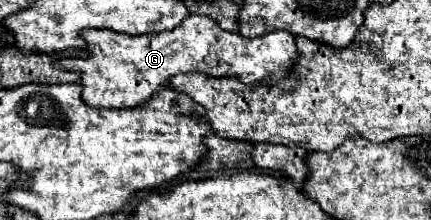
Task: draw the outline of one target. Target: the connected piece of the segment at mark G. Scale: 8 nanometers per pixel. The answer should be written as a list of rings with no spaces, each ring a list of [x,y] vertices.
[[[189,16],[183,24],[179,24],[171,32],[159,32],[159,34],[139,34],[129,36],[125,32],[115,30],[91,30],[83,32],[83,38],[87,40],[87,52],[89,58],[63,58],[59,62],[65,70],[79,70],[81,72],[81,84],[83,84],[83,100],[91,104],[93,108],[135,108],[145,104],[157,90],[169,86],[169,78],[179,72],[203,72],[215,78],[223,76],[237,76],[245,84],[261,84],[265,78],[271,78],[271,84],[291,78],[295,74],[295,64],[299,58],[297,42],[291,32],[275,30],[267,36],[259,38],[245,38],[241,34],[233,34],[223,30],[215,20],[209,16]]]

